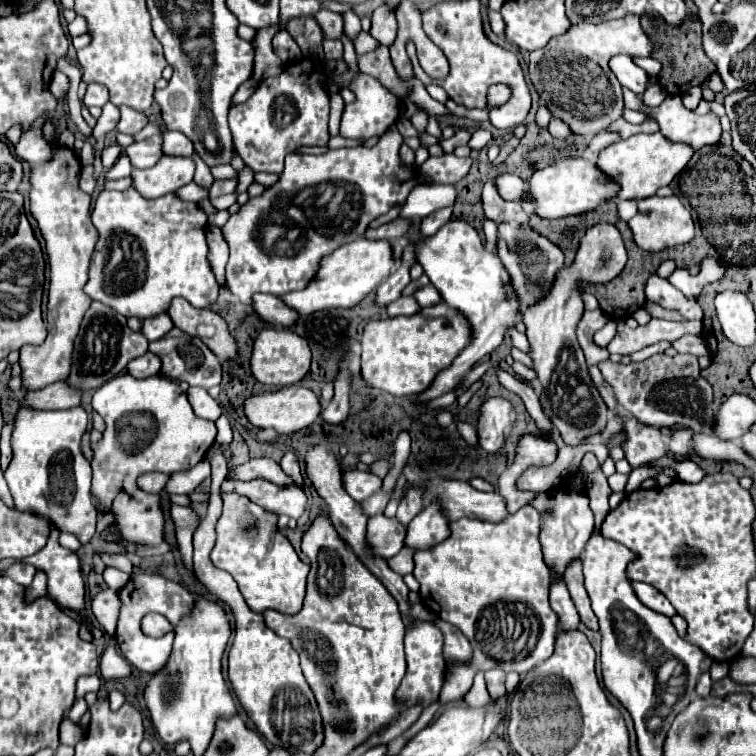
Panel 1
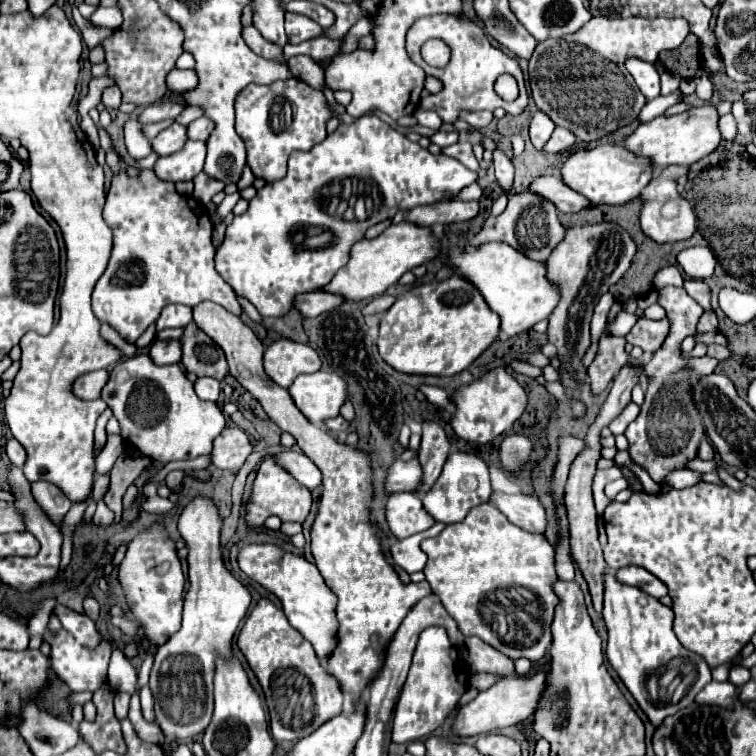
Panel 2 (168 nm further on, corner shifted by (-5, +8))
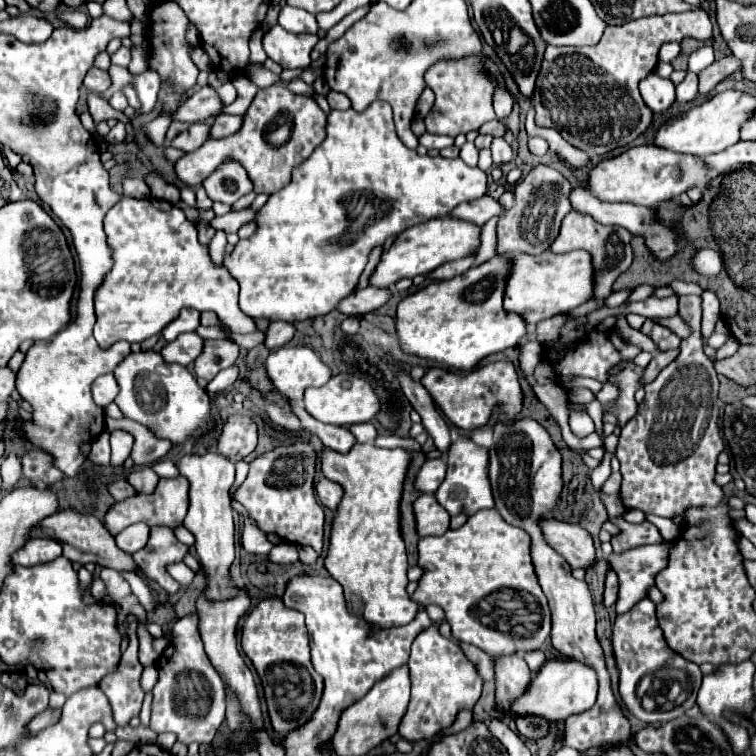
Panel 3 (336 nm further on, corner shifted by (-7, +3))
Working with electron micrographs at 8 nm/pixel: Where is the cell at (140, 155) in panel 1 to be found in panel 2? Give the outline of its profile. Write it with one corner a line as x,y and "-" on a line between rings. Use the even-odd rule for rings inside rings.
175,122
167,130
163,130
157,138
153,138
151,142
153,142
153,150
159,156
169,156
169,154
181,150
183,144
187,142
187,126
181,126

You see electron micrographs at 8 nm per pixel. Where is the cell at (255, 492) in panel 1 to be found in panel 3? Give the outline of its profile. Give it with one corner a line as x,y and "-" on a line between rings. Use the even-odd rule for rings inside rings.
295,443
295,445
283,445
277,447
271,453
265,453
263,457
257,457
255,461
251,461
249,465
249,475
243,481
243,485
237,489
235,499
247,509
249,517
255,521
255,525
263,531
263,533
277,533
283,541
293,541
293,543
301,543
301,545
311,545
317,553
321,553
323,549
323,507
317,501
313,483
315,483
315,465
317,465
319,457
317,451
313,451
313,447
309,443

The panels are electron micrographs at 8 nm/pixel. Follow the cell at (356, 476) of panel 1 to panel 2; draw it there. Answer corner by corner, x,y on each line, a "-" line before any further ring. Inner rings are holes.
397,460
393,462
385,488
387,492
415,492
421,486
423,480
423,468
419,460

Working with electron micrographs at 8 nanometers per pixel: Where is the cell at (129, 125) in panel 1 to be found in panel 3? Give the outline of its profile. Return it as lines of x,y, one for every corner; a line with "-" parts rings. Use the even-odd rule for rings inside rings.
201,87
191,97
187,97
183,101
183,105
179,105
179,109
175,109
175,113
171,113
171,119
195,123
195,121
207,119
213,113
219,113
221,107
223,105
221,105
215,89
213,87

